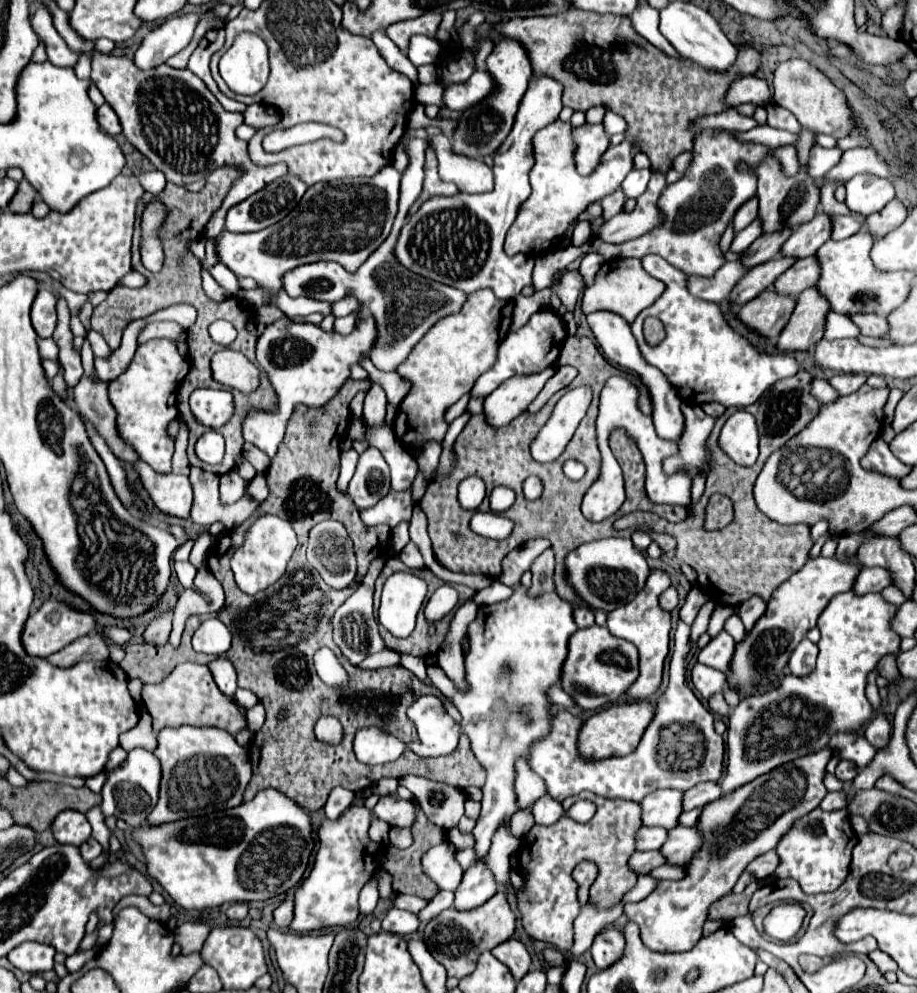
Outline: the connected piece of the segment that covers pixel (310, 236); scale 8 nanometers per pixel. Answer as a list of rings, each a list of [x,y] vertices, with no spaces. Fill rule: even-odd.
[[[384,165],[374,177],[316,183],[308,187],[298,207],[280,223],[256,233],[222,231],[216,237],[220,259],[240,277],[252,277],[264,291],[244,291],[242,299],[254,307],[266,303],[266,289],[276,291],[286,271],[314,261],[334,261],[346,271],[356,271],[382,241],[388,239],[400,199],[400,173]]]

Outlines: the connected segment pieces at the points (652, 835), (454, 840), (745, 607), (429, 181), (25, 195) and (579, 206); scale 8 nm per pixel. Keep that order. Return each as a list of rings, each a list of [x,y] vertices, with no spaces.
[[[642,827],[636,833],[636,849],[638,851],[650,851],[660,849],[668,839],[668,829],[664,827]]]
[[[454,827],[452,831],[448,831],[448,841],[450,841],[456,849],[472,847],[472,835],[470,835],[470,833],[462,833],[458,827]]]
[[[756,597],[744,601],[744,603],[740,603],[740,607],[736,607],[736,615],[742,619],[748,633],[752,631],[752,627],[760,619],[760,615],[764,615],[764,611],[766,611],[766,603]]]
[[[428,145],[426,149],[426,163],[424,163],[424,189],[420,193],[420,197],[416,199],[416,203],[410,207],[410,213],[416,211],[424,201],[428,201],[432,195],[454,195],[456,193],[456,185],[454,183],[444,183],[438,177],[438,167],[436,167],[436,153],[432,151],[432,147]]]
[[[22,179],[20,181],[20,191],[14,195],[14,199],[12,199],[8,209],[12,213],[30,213],[36,197],[38,197],[38,191],[26,179]]]
[[[560,119],[554,121],[552,125],[540,129],[534,139],[532,139],[532,151],[534,151],[534,167],[532,167],[532,195],[526,199],[524,207],[520,209],[520,215],[518,219],[514,221],[514,225],[508,229],[508,235],[506,235],[506,243],[504,243],[504,251],[506,255],[516,255],[516,253],[544,253],[548,249],[552,249],[556,245],[556,241],[564,235],[564,227],[568,227],[568,223],[576,221],[578,215],[594,201],[600,201],[604,199],[606,195],[610,195],[616,187],[622,185],[622,181],[626,179],[626,175],[634,169],[634,145],[624,139],[620,145],[616,147],[610,147],[606,153],[604,153],[604,159],[600,163],[600,167],[588,175],[588,177],[582,177],[576,173],[574,169],[574,163],[572,163],[572,137],[570,137],[570,123],[562,123]]]

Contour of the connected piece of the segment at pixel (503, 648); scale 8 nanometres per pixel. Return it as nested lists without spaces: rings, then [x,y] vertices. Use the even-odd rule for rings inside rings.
[[[514,585],[514,593],[500,603],[494,605],[484,605],[478,609],[476,619],[468,625],[466,637],[468,637],[468,653],[466,653],[466,689],[460,691],[452,679],[444,673],[440,665],[428,665],[428,677],[432,685],[454,703],[454,707],[462,715],[462,731],[470,737],[472,751],[478,759],[478,763],[486,769],[486,785],[482,787],[484,799],[482,799],[482,811],[476,821],[476,827],[472,835],[476,837],[476,853],[478,853],[478,865],[468,869],[464,873],[464,879],[456,891],[456,901],[454,909],[456,911],[472,911],[484,905],[496,891],[498,885],[492,879],[492,873],[484,867],[484,855],[490,847],[490,841],[494,833],[504,825],[510,823],[512,815],[518,811],[516,805],[516,791],[514,791],[514,779],[516,779],[516,759],[530,759],[530,747],[544,739],[552,731],[552,713],[550,713],[550,699],[548,699],[548,689],[552,685],[560,683],[562,667],[568,657],[568,643],[558,643],[558,641],[568,641],[570,635],[578,629],[574,623],[573,607],[570,603],[564,603],[556,593],[544,593],[538,597],[530,597],[528,589],[524,585]]]

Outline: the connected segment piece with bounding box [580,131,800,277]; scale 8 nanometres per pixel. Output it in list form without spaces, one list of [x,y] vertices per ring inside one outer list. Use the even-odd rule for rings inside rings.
[[[708,131],[700,133],[694,139],[694,161],[688,167],[682,181],[672,183],[664,189],[664,195],[660,197],[658,207],[668,215],[668,225],[658,227],[656,231],[650,231],[630,240],[624,245],[608,245],[600,239],[590,239],[580,247],[582,253],[588,251],[600,251],[604,259],[614,257],[644,257],[648,253],[660,255],[676,269],[684,271],[686,275],[698,275],[698,277],[712,277],[724,263],[724,253],[720,249],[720,237],[728,225],[728,221],[734,217],[736,209],[746,203],[750,197],[756,195],[756,179],[750,173],[736,171],[738,161],[746,161],[748,165],[760,163],[764,155],[772,151],[786,175],[796,175],[800,169],[796,159],[796,149],[792,145],[782,145],[776,149],[756,145],[756,143],[740,143],[730,135],[712,135]]]

